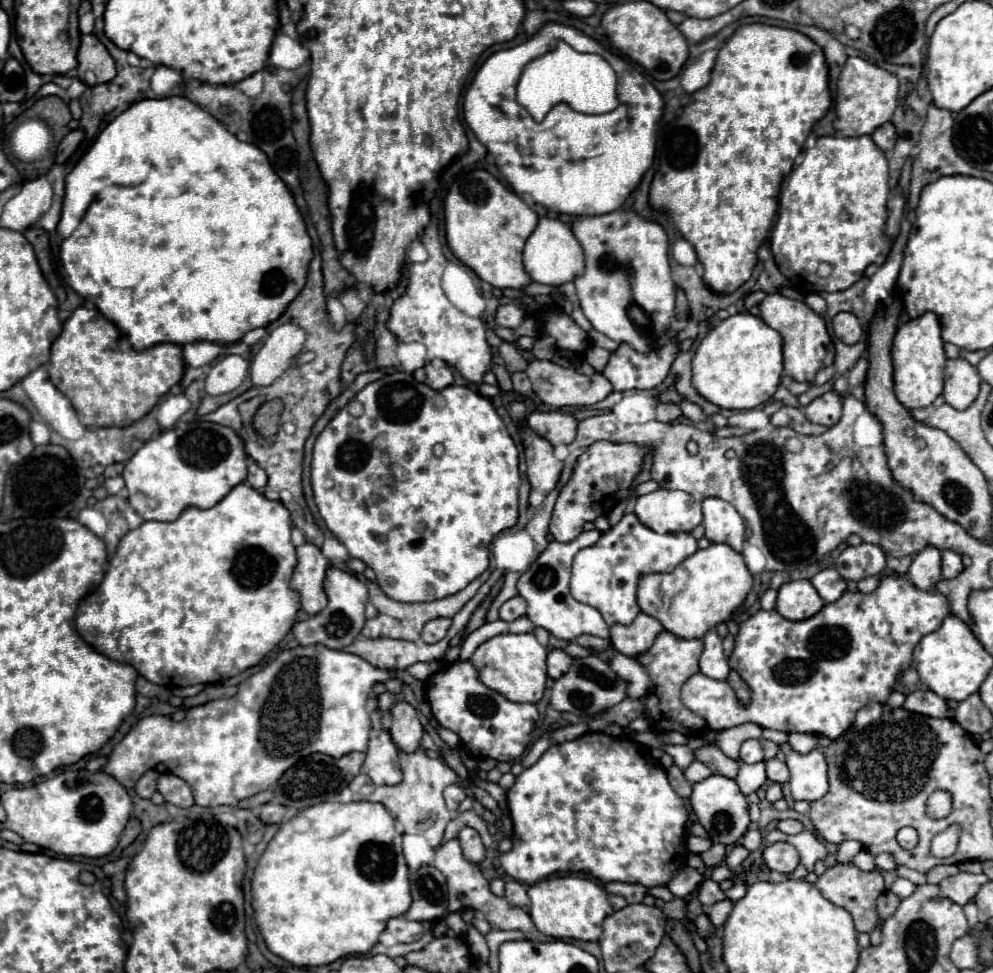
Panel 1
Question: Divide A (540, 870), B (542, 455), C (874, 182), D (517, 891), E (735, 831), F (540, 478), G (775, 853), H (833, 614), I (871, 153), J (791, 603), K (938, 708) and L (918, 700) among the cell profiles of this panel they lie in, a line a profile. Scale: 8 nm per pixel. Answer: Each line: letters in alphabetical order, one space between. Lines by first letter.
A
B F
C I
D
E
G
H
J
K L

